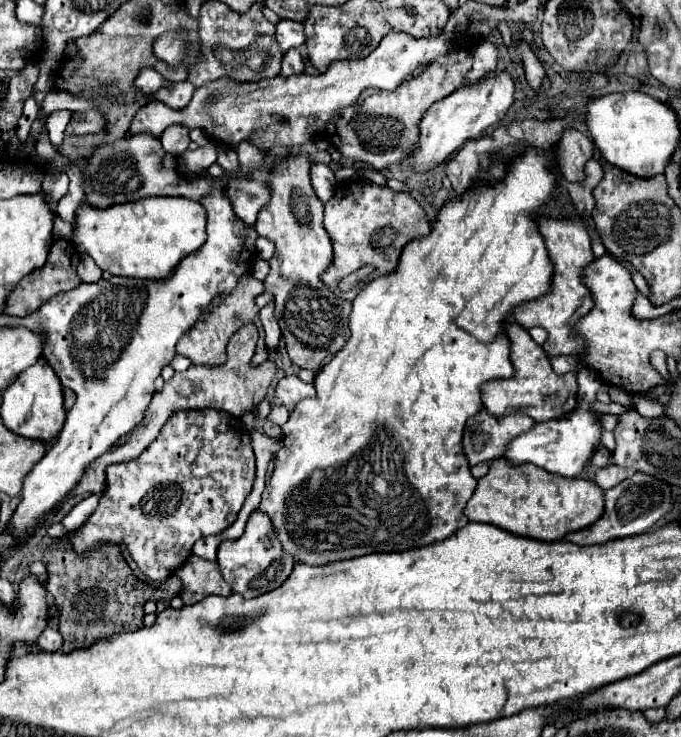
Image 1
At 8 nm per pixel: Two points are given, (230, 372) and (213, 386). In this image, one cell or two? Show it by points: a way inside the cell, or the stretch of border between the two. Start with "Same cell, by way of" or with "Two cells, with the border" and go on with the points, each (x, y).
Same cell, by way of (225, 385)

